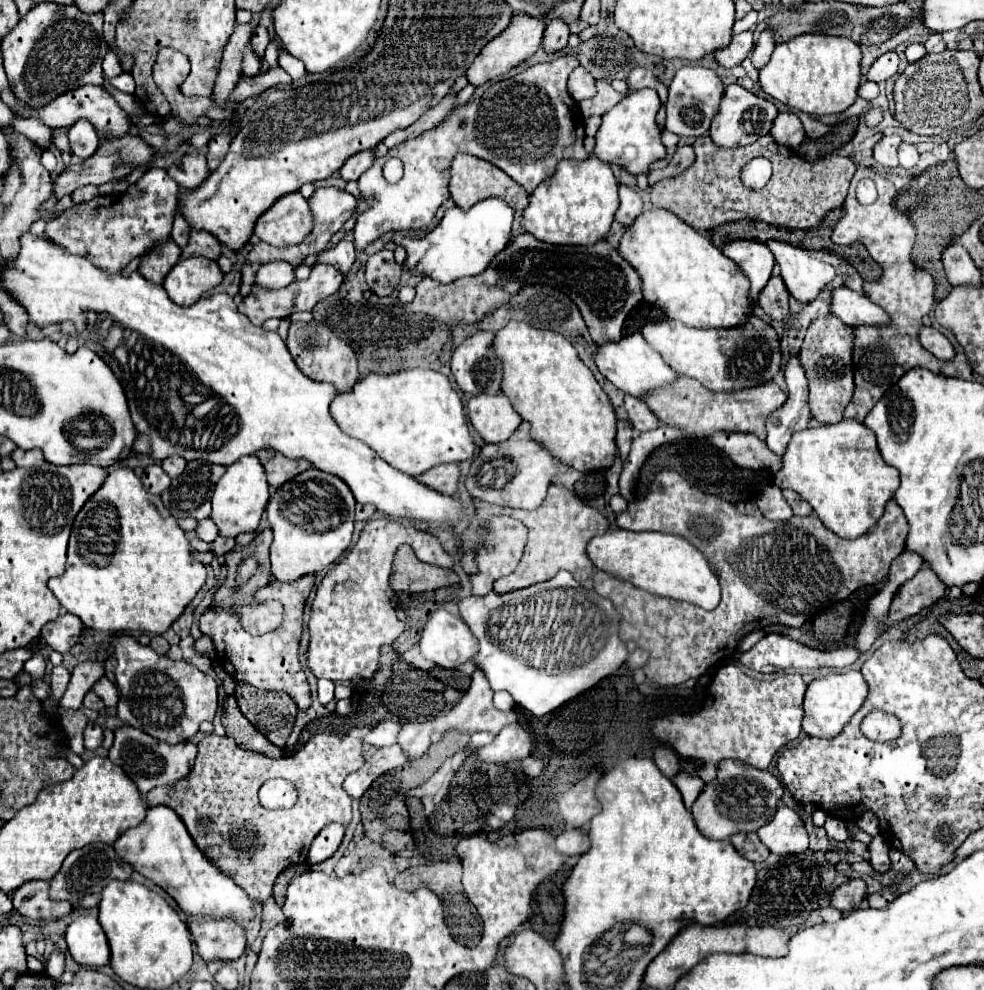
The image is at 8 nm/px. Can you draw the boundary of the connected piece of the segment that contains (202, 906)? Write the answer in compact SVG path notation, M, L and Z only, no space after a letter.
M167 806L149 808L147 818L137 828L123 832L113 848L123 862L129 862L133 870L163 888L187 916L233 916L239 922L249 922L255 914L245 890L231 882L229 876L217 870L213 862L201 854L181 818Z

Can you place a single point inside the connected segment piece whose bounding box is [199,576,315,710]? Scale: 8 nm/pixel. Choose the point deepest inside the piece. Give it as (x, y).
(271, 662)

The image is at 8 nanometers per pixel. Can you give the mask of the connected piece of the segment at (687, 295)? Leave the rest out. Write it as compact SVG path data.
M653 208L637 216L621 238L617 250L639 272L645 300L659 306L673 320L681 320L683 324L695 328L733 328L745 322L745 318L749 318L749 314L755 310L755 300L749 302L749 280L745 278L743 270L719 248L715 248L707 236L679 220L669 210Z

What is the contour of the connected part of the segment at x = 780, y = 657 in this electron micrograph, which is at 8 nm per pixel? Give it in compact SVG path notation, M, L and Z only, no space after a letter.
M767 634L749 652L739 656L739 664L747 666L755 672L763 672L763 674L773 674L773 672L779 672L785 668L795 668L795 670L815 670L815 668L823 668L823 666L845 668L845 666L851 666L859 658L859 650L854 646L844 647L833 649L831 652L821 652L821 650L803 646L803 644L799 644L787 636L781 636L781 634Z

